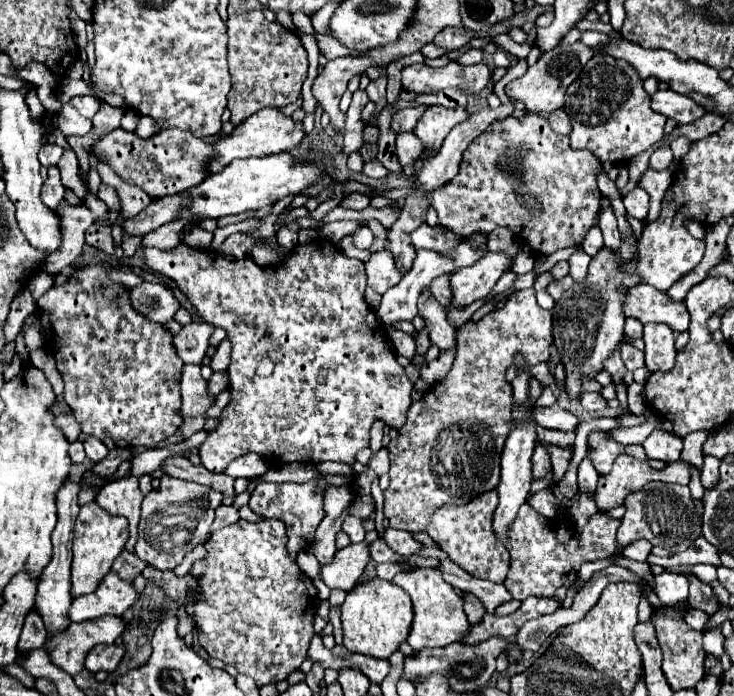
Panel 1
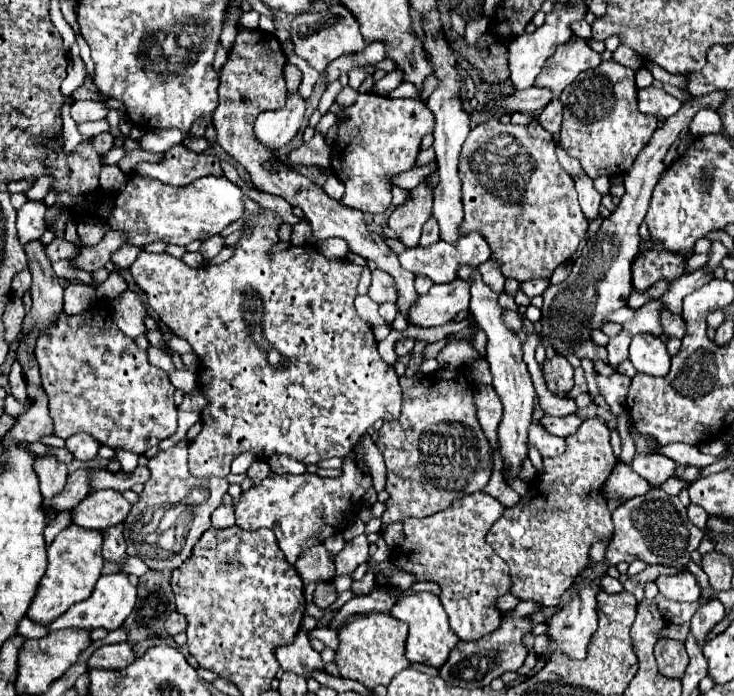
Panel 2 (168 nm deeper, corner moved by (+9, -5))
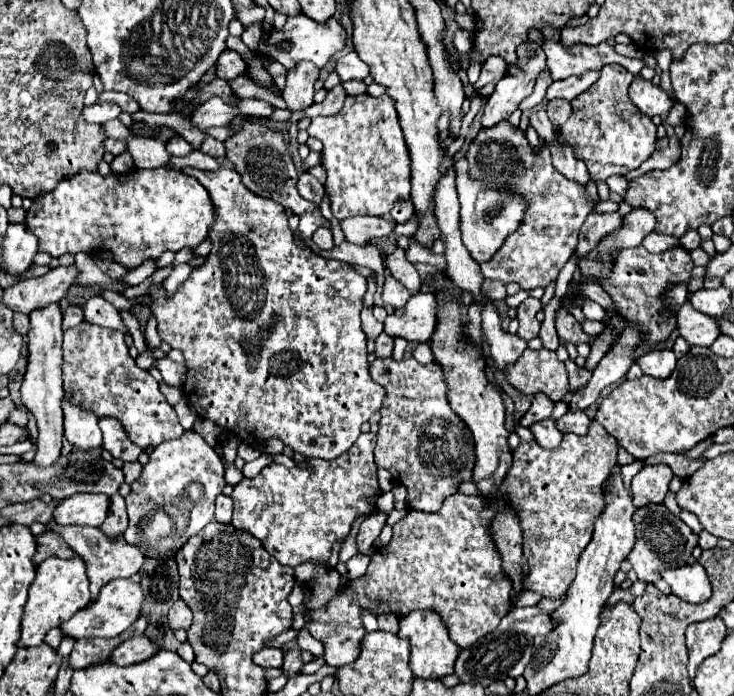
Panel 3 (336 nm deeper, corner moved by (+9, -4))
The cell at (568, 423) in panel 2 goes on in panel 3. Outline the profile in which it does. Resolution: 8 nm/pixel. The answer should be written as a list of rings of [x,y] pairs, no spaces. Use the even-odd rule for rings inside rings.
[[[570,411],[566,415],[562,415],[556,421],[556,427],[566,435],[566,433],[576,433],[576,435],[584,435],[588,431],[590,419],[584,411]]]

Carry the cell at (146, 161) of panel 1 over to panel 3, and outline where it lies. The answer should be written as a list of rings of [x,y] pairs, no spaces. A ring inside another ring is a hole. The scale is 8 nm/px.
[[[184,167],[182,173],[196,177],[204,187],[208,187],[208,193],[212,195],[212,201],[216,203],[216,227],[210,231],[212,239],[212,251],[208,253],[208,261],[200,267],[196,267],[190,277],[176,289],[172,297],[166,297],[164,283],[152,285],[148,291],[150,297],[150,309],[158,321],[158,333],[162,341],[172,345],[172,349],[180,349],[186,357],[188,377],[182,385],[184,397],[190,401],[190,405],[196,409],[196,413],[204,419],[210,419],[224,431],[236,435],[242,441],[254,441],[262,443],[268,439],[280,439],[286,447],[290,447],[294,453],[300,453],[308,459],[336,459],[344,451],[348,451],[354,441],[360,435],[360,427],[364,421],[368,421],[376,411],[382,409],[386,399],[386,389],[378,385],[368,371],[368,349],[366,349],[366,333],[360,325],[360,311],[362,311],[362,297],[366,293],[366,277],[354,271],[348,263],[340,263],[334,259],[324,259],[320,255],[314,255],[310,249],[300,249],[294,245],[294,235],[288,227],[286,211],[280,203],[272,199],[264,199],[256,193],[252,193],[240,179],[240,175],[234,169],[218,169],[218,171],[202,171],[194,167]]]

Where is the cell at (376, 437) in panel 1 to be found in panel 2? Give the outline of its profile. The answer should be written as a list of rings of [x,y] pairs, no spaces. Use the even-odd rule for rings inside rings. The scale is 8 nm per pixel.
[[[370,436],[362,438],[362,448],[366,452],[366,464],[368,464],[372,480],[374,480],[374,490],[380,492],[380,490],[384,490],[384,484],[386,484],[386,466],[384,466],[382,452],[376,448],[376,444],[372,442]]]

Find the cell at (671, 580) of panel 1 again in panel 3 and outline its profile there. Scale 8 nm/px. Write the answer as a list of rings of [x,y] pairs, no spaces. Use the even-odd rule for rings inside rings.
[[[700,563],[662,571],[662,579],[672,587],[672,595],[686,603],[704,603],[712,595],[708,575]]]

